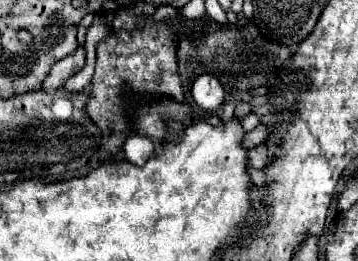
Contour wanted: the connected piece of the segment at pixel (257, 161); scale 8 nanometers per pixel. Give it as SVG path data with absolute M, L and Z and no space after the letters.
M259 144L259 146L255 146L255 148L251 148L247 152L247 164L249 166L263 170L265 168L265 162L267 162L267 148L263 144Z

